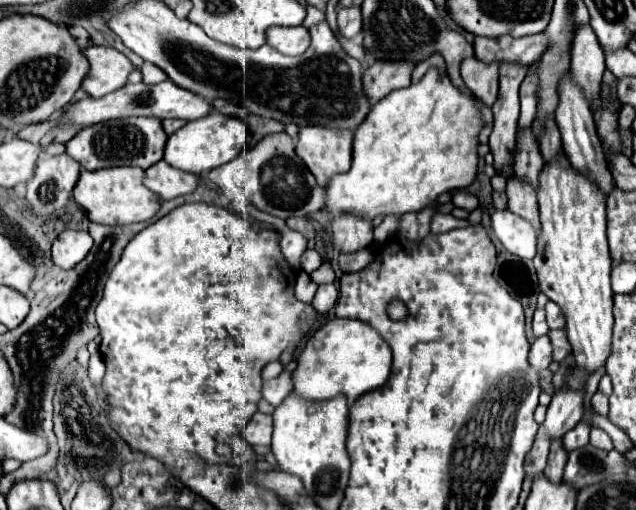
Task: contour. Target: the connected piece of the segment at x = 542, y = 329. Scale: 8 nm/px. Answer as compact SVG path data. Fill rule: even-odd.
M536 309L536 313L534 313L534 321L532 321L532 333L534 333L534 337L538 339L538 337L544 337L544 335L548 335L548 325L546 325L546 317L544 317L544 309Z

